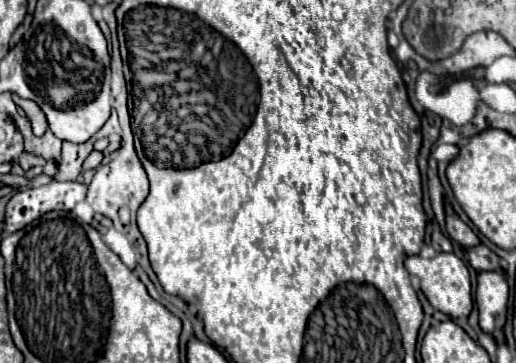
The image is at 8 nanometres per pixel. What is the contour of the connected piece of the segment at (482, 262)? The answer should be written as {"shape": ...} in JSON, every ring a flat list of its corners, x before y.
{"shape":[[479,244,475,248,469,248,467,256,469,256,469,264,477,272,495,272,495,270,499,270,499,256,483,244]]}

